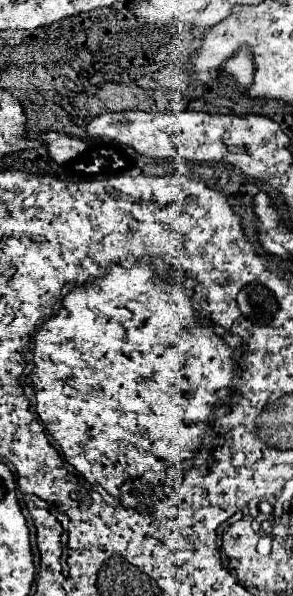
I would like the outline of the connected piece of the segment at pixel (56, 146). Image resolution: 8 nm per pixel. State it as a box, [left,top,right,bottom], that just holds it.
[46,133,88,163]

